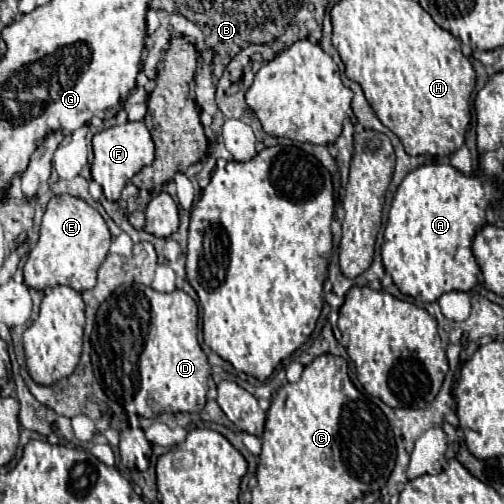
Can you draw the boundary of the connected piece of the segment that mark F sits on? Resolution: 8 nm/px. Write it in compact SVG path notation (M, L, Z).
M126 122L126 124L112 126L108 130L102 130L102 132L94 134L92 148L94 148L92 178L94 178L94 182L98 182L102 186L104 196L108 200L118 200L126 182L132 180L132 176L138 170L152 164L152 160L154 160L154 142L152 142L150 130L144 126L144 122Z

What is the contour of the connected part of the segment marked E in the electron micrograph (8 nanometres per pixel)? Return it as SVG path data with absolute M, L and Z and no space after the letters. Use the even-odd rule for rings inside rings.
M70 194L54 196L48 202L48 208L42 218L40 240L30 250L28 260L22 268L24 282L28 288L34 288L38 292L44 292L46 288L54 288L60 284L66 284L76 292L92 290L96 284L98 268L108 256L108 248L110 230L98 210Z

